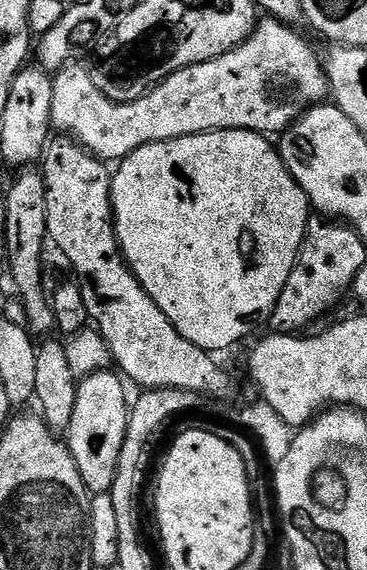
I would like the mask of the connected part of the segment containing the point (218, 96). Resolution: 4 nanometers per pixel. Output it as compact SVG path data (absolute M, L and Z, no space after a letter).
M269 16L263 17L261 21L255 25L251 34L236 48L232 48L212 60L201 62L200 64L192 64L188 68L184 68L180 72L168 76L160 85L153 86L147 94L131 102L113 102L112 100L108 100L108 96L104 96L104 92L100 92L100 88L96 88L93 73L91 73L89 69L81 70L78 64L67 65L53 75L54 87L52 88L51 127L53 127L59 135L73 138L74 141L84 147L89 154L93 154L95 158L101 158L102 161L107 164L117 164L121 162L123 158L127 158L132 152L136 152L136 148L144 148L153 142L176 140L177 138L183 138L189 134L211 134L214 130L255 130L256 133L265 134L267 136L281 135L289 126L293 126L295 121L301 118L303 113L309 110L310 107L325 103L328 98L326 67L323 59L321 57L318 59L318 54L310 47L309 40L301 38L301 36L297 34L298 32L295 27L287 26L284 22L278 22Z

